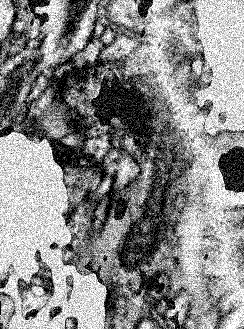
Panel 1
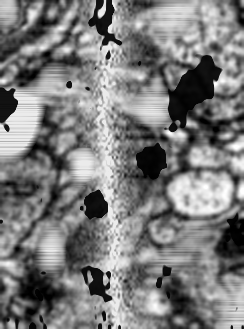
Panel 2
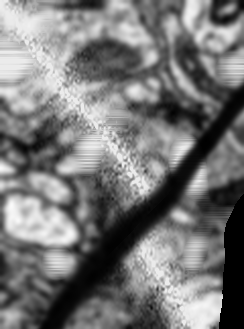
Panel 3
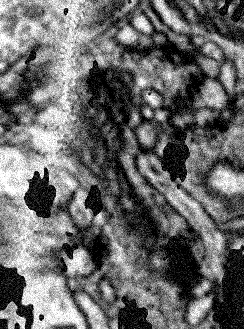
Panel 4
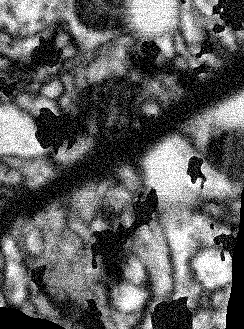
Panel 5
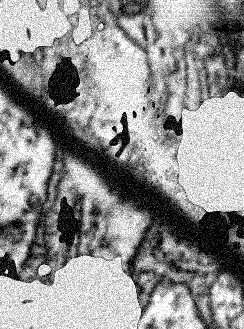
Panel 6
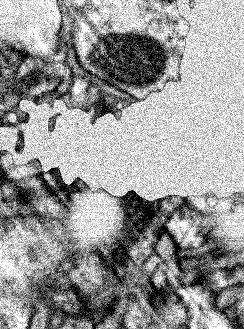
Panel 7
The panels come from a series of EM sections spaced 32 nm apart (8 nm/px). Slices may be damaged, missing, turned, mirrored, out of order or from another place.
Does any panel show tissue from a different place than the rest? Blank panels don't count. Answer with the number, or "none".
6

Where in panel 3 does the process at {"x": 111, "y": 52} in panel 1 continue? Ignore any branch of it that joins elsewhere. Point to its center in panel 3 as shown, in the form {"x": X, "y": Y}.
{"x": 135, "y": 91}

